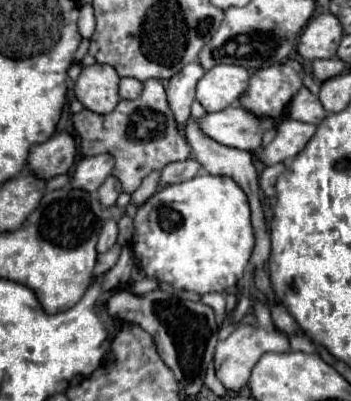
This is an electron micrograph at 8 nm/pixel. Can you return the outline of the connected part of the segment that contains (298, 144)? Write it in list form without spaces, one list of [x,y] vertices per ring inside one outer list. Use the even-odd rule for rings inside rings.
[[[284,119],[278,125],[276,137],[262,149],[256,151],[256,155],[266,163],[266,165],[274,165],[280,161],[286,161],[290,157],[296,157],[306,143],[312,139],[316,131],[316,125],[312,123],[302,123],[296,119]]]

